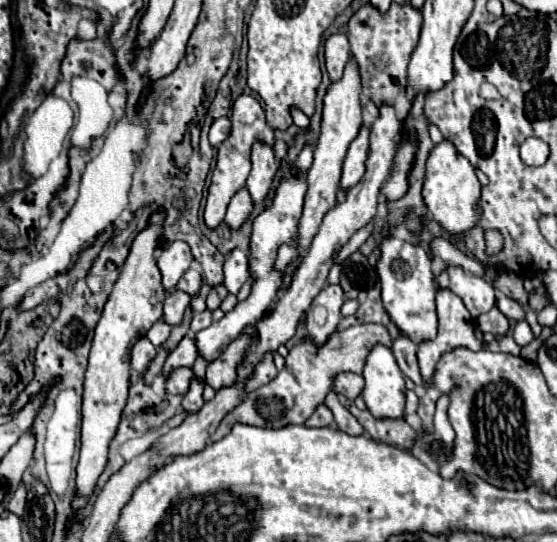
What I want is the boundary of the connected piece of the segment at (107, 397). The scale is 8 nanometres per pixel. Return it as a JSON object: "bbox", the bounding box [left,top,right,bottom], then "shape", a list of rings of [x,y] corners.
{"bbox":[72,211,166,509],"shape":[[[158,211],[152,215],[150,225],[134,239],[130,255],[120,271],[120,277],[114,285],[114,291],[104,307],[104,313],[96,325],[88,369],[84,375],[84,403],[82,403],[82,445],[80,461],[76,467],[76,489],[72,499],[72,509],[84,509],[98,477],[102,475],[108,463],[108,447],[116,435],[122,409],[128,399],[130,385],[130,351],[134,343],[148,333],[148,329],[162,317],[162,303],[166,293],[162,289],[162,277],[154,261],[154,251],[162,233],[164,213]]]}

